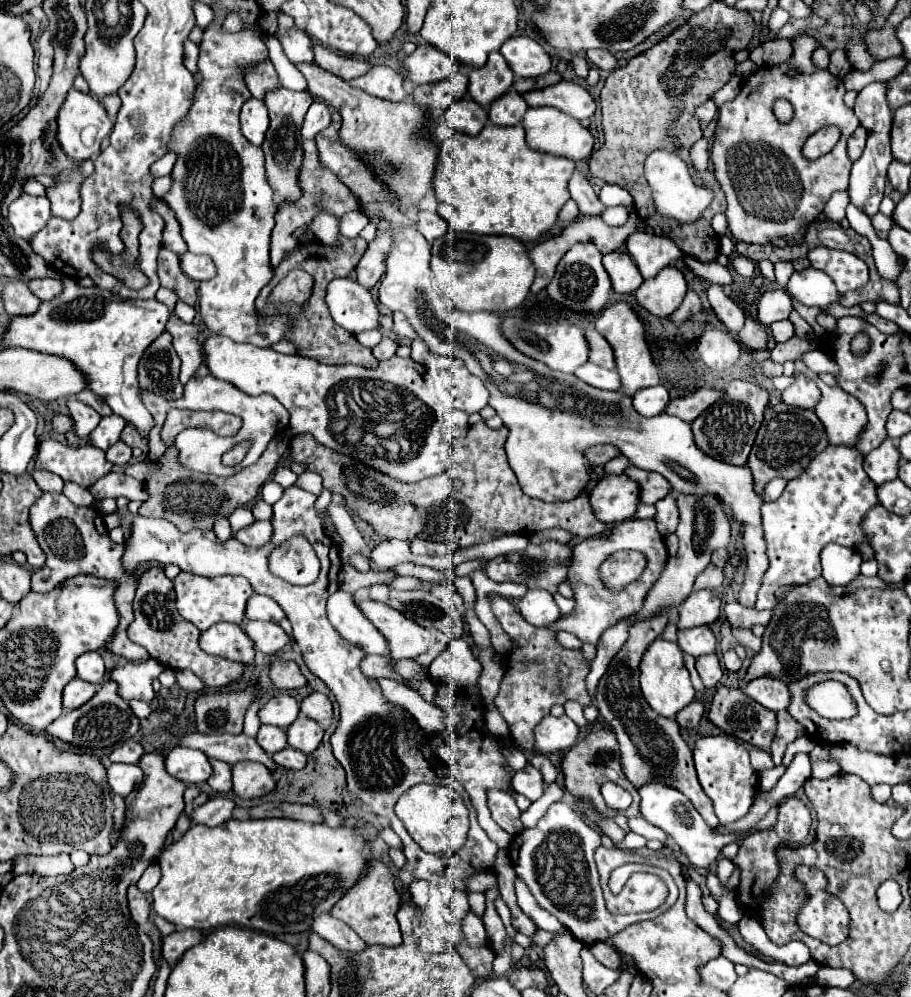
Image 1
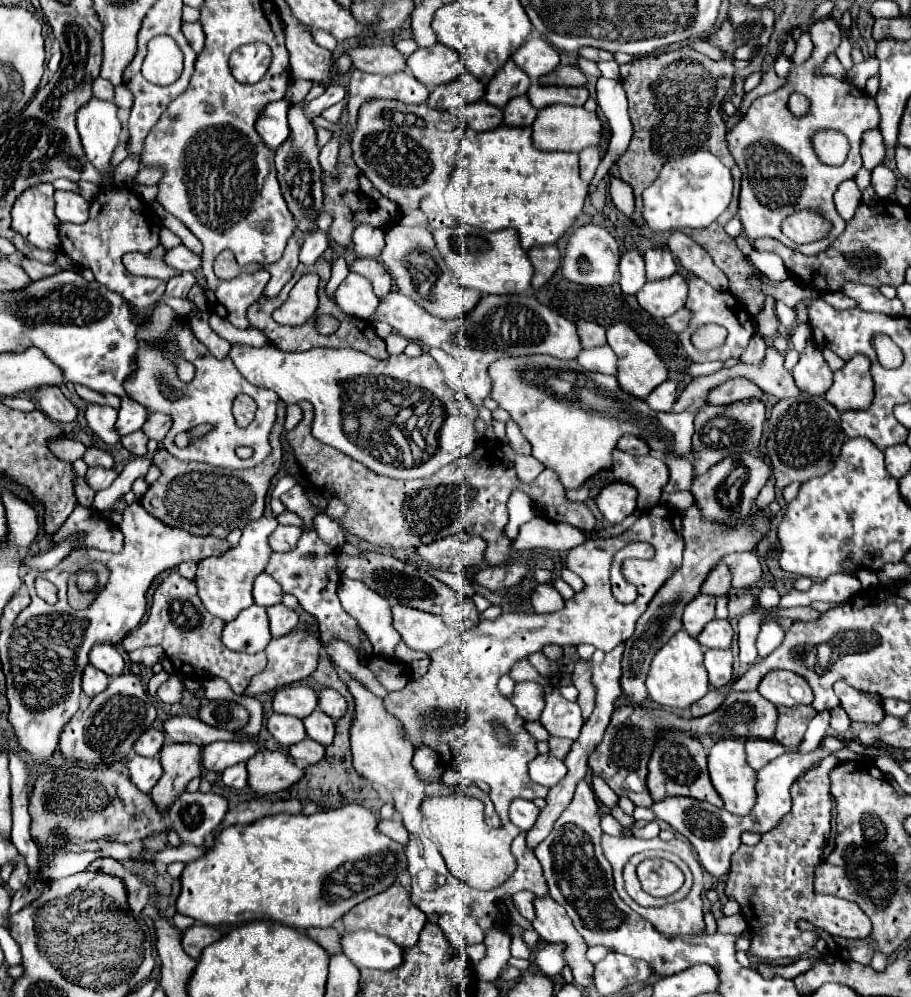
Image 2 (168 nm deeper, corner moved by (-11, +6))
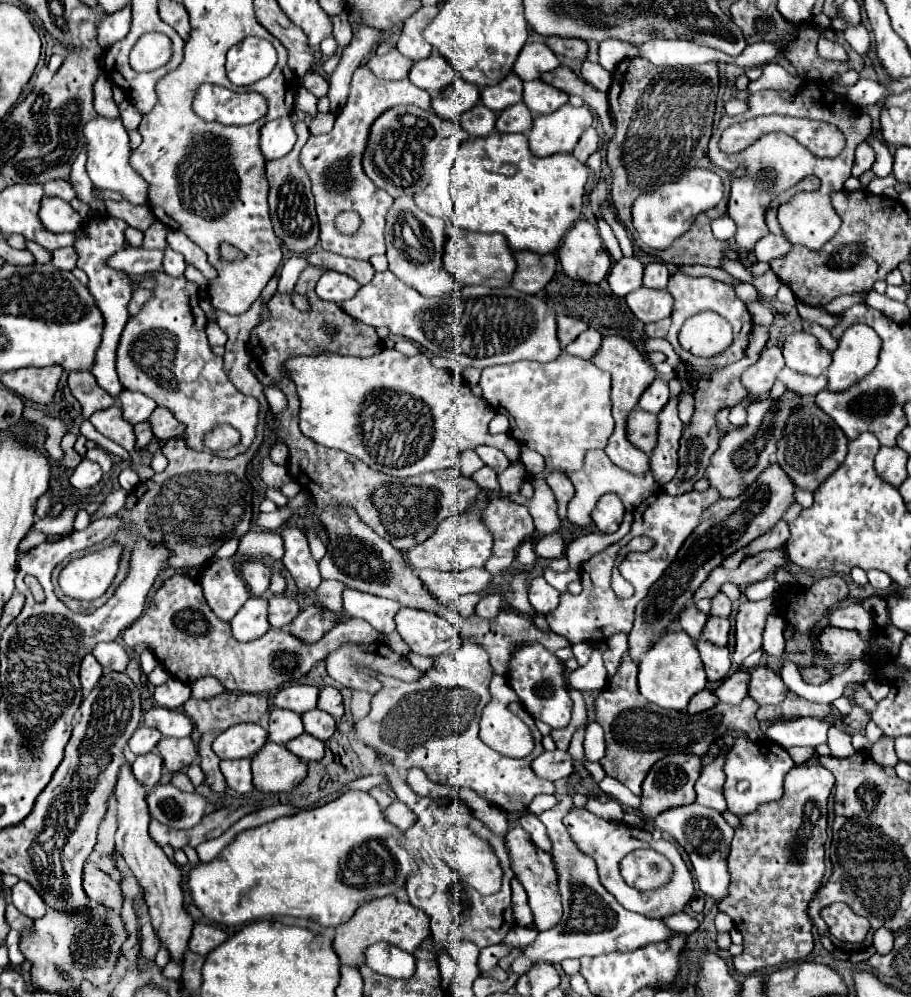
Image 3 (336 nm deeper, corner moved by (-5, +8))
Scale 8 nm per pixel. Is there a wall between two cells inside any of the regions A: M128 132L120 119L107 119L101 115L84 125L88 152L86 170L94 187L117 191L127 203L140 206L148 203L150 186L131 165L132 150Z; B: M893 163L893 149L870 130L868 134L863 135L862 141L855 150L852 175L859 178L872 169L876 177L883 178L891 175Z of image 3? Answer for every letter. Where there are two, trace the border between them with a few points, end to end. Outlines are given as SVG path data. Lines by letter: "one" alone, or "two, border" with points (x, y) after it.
A: one
B: two, border (862, 141), (867, 143), (874, 153), (872, 168)

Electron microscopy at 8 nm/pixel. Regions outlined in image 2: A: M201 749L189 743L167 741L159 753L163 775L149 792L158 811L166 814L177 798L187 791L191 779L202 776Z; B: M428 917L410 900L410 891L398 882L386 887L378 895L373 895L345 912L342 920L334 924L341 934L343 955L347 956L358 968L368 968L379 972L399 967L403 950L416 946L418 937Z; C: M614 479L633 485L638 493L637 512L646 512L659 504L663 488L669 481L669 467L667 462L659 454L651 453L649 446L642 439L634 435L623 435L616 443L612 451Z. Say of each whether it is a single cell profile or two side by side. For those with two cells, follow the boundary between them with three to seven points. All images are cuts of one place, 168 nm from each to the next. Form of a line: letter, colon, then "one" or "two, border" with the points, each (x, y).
A: one
B: two, border (340, 921), (349, 930), (366, 928), (382, 934), (404, 949)
C: two, border (615, 448), (637, 455), (650, 453)

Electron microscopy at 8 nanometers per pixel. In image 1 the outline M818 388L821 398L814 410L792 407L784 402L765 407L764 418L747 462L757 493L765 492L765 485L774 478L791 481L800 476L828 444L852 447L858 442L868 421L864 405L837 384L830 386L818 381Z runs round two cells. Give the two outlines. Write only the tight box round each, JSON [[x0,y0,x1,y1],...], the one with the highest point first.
[[814,381,868,447],[747,402,829,493]]

